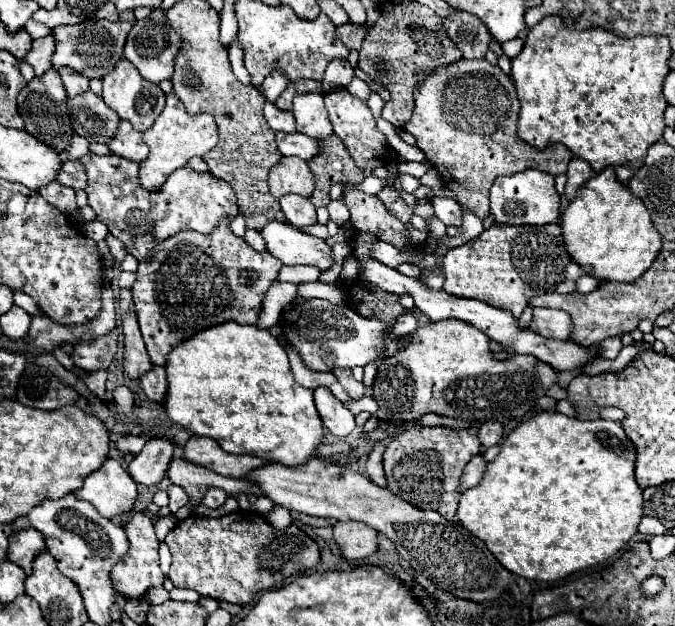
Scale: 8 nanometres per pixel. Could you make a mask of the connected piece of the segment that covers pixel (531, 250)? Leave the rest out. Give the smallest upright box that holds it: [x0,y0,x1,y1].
[443,224,571,318]

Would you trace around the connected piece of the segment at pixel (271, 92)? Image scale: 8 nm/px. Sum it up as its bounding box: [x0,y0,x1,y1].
[263,70,289,102]

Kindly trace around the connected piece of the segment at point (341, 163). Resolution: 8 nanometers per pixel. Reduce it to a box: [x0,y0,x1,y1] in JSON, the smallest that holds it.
[309,134,363,207]

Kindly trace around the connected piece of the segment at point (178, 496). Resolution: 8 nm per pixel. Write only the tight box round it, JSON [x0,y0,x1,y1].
[167,486,187,514]

